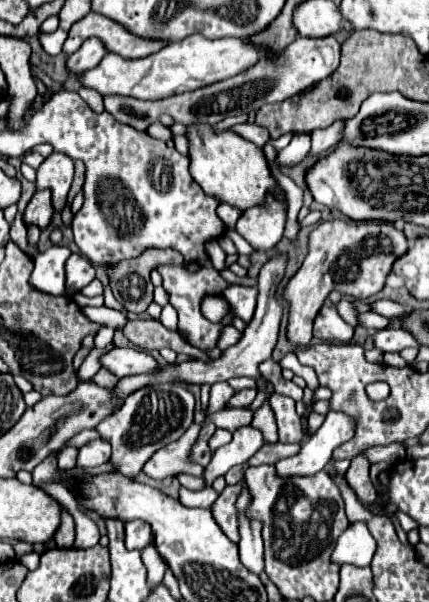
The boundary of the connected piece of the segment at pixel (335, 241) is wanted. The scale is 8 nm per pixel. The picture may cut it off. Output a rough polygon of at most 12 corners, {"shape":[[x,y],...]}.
{"shape":[[390,222],[318,224],[288,282],[288,340],[308,344],[332,290],[366,300],[408,252]]}

